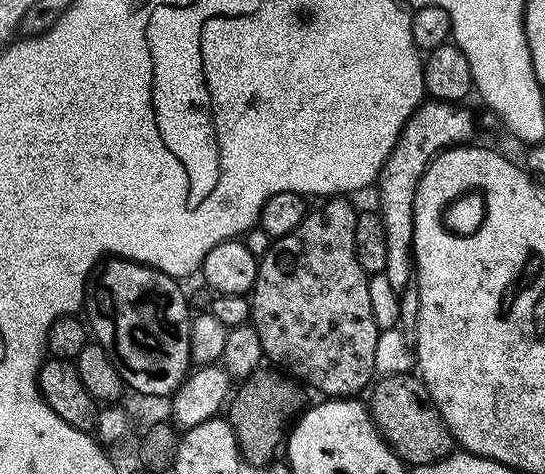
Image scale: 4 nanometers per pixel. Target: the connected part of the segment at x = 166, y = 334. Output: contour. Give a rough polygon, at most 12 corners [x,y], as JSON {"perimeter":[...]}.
{"perimeter":[[106,260],[83,306],[134,394],[190,372],[178,278]]}

